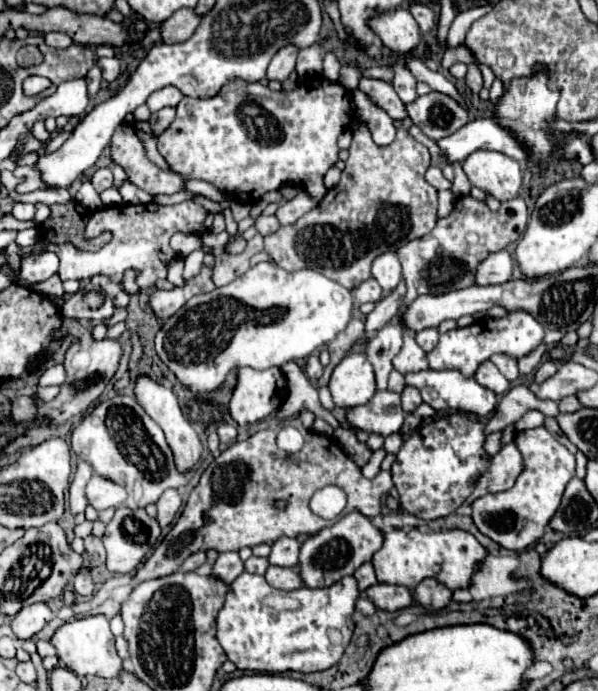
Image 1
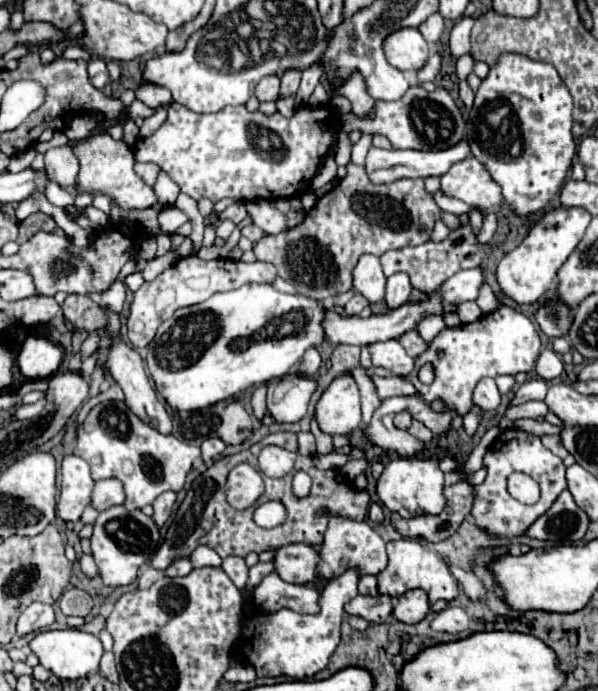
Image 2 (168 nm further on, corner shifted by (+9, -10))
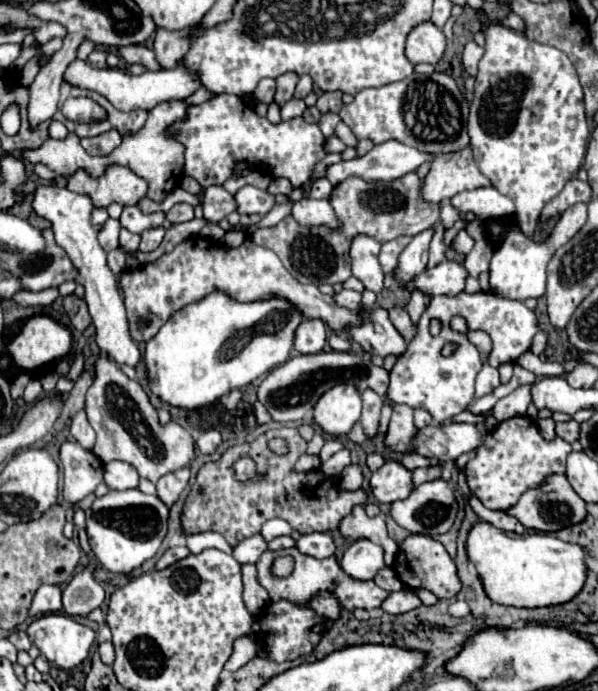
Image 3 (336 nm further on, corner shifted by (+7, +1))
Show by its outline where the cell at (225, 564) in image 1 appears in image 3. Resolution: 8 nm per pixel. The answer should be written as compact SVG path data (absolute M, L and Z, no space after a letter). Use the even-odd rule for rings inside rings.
M256 534L256 536L250 536L250 538L242 540L240 544L236 544L232 556L236 558L238 564L244 566L244 564L256 564L258 558L262 556L262 552L266 552L266 542L260 534Z

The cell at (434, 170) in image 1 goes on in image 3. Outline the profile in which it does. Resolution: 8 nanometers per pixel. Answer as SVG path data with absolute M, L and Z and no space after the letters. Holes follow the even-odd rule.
M476 188L460 192L452 198L452 206L460 212L474 212L478 220L504 218L514 214L514 204L508 196L500 194L496 188Z

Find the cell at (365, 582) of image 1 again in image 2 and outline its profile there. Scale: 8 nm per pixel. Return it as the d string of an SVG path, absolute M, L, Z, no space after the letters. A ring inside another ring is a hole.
M364 575L364 577L360 579L360 583L358 583L358 591L360 591L362 595L372 595L372 597L380 595L380 593L378 593L378 579L376 579L374 575Z

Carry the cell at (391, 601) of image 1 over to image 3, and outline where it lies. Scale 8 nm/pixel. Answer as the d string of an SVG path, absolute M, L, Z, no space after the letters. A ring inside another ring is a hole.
M288 548L286 552L264 552L264 554L260 556L260 560L256 562L256 568L258 568L258 582L268 590L272 602L286 598L286 600L296 600L296 604L308 604L308 600L310 600L316 592L328 590L330 594L334 594L334 596L338 598L338 602L340 602L344 608L348 608L348 610L352 612L352 610L356 610L356 608L364 608L364 610L380 608L382 602L388 598L388 592L382 590L382 588L378 588L372 580L366 580L366 582L362 582L362 580L352 580L348 574L344 574L342 568L340 568L340 564L338 564L338 560L336 560L334 556L324 558L324 560L316 560L316 558L312 558L312 556L300 554L296 548ZM282 554L294 558L294 570L292 570L292 574L290 574L288 578L278 578L278 576L274 576L274 574L268 572L268 568L272 566L272 562L274 562L276 558L280 558Z

